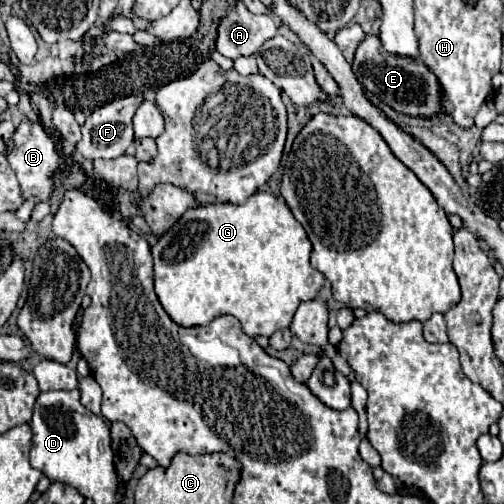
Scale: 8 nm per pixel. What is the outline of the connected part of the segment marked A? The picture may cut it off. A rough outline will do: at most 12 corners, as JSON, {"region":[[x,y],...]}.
{"region":[[243,2],[219,24],[217,50],[237,60],[277,34]]}

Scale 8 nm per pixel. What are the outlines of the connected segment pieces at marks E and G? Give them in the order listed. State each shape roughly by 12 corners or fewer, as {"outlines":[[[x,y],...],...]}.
{"outlines":[[[365,36],[353,72],[367,92],[411,116],[443,112],[427,66]],[[287,204],[187,210],[157,244],[175,324],[287,328],[323,274]]]}

